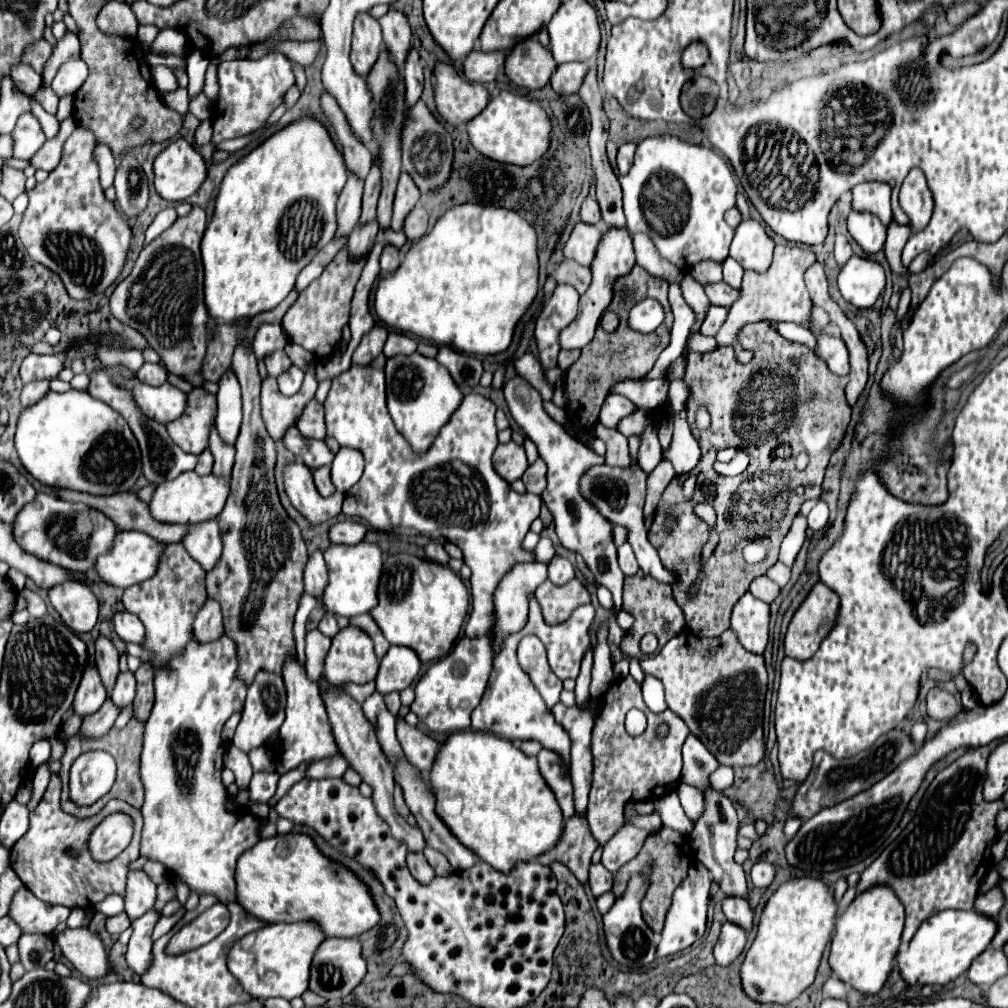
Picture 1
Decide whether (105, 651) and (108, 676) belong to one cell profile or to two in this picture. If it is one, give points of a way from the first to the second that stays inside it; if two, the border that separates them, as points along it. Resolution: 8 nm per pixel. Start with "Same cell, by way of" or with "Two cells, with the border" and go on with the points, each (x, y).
Same cell, by way of (107, 664)

